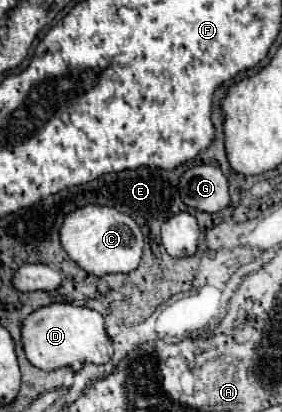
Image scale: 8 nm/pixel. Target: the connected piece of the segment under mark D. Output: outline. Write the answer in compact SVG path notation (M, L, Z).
M50 304L32 312L24 320L22 342L26 358L40 370L58 370L64 366L72 366L74 362L106 364L114 354L102 314L72 304Z

